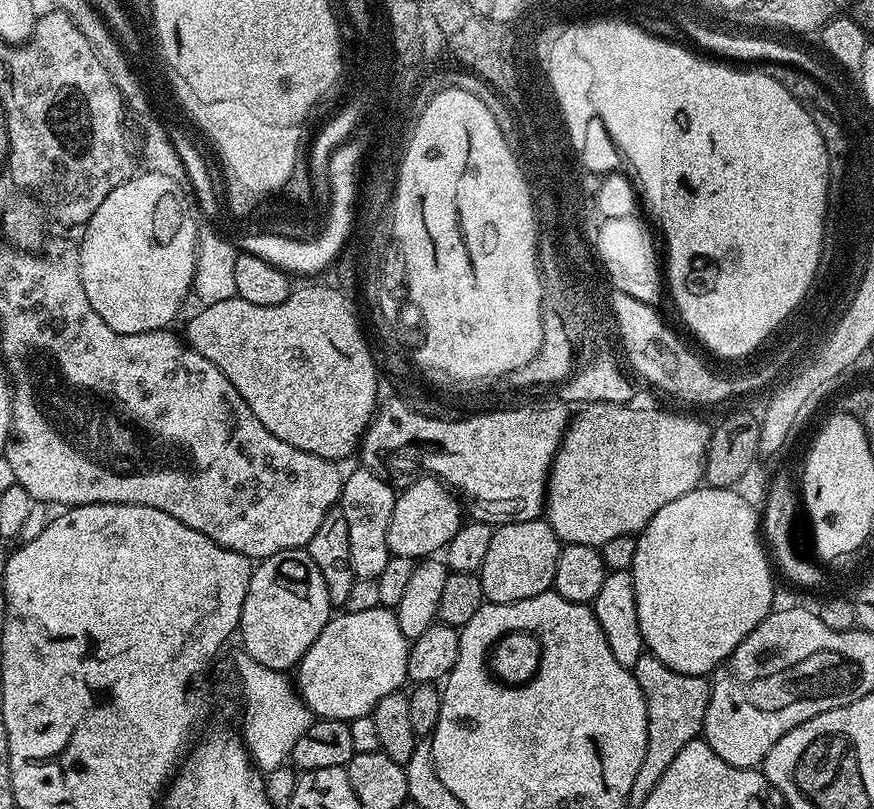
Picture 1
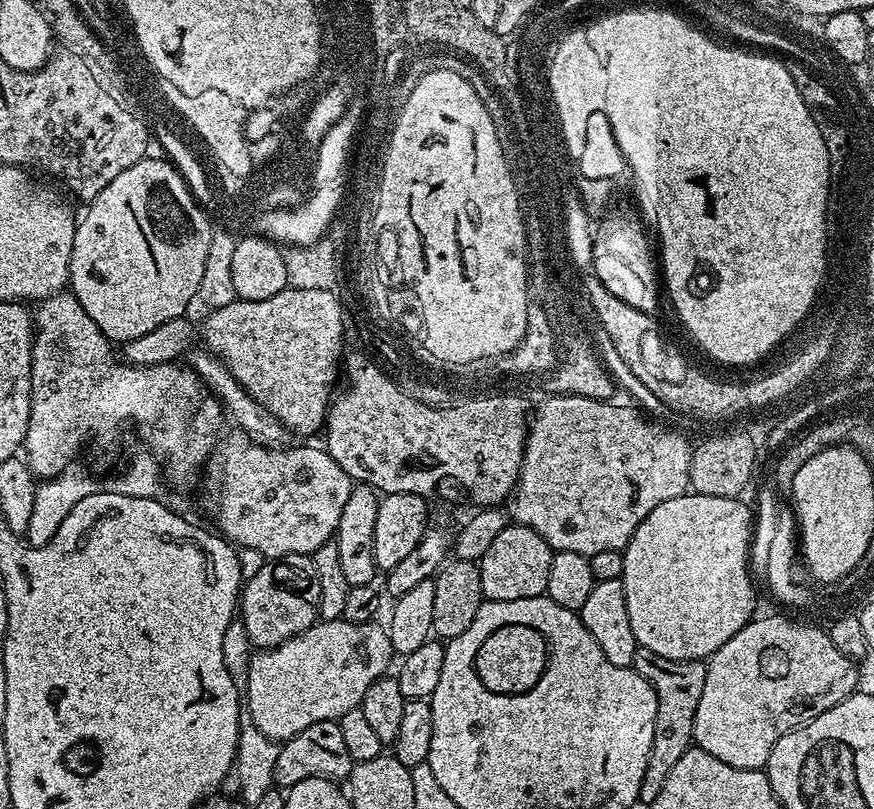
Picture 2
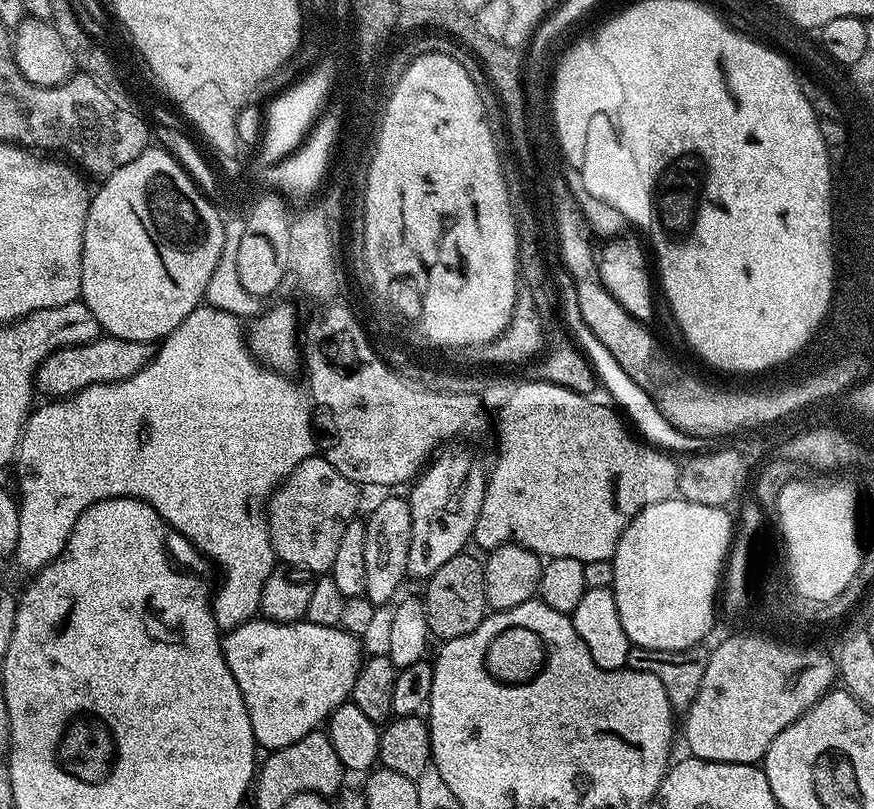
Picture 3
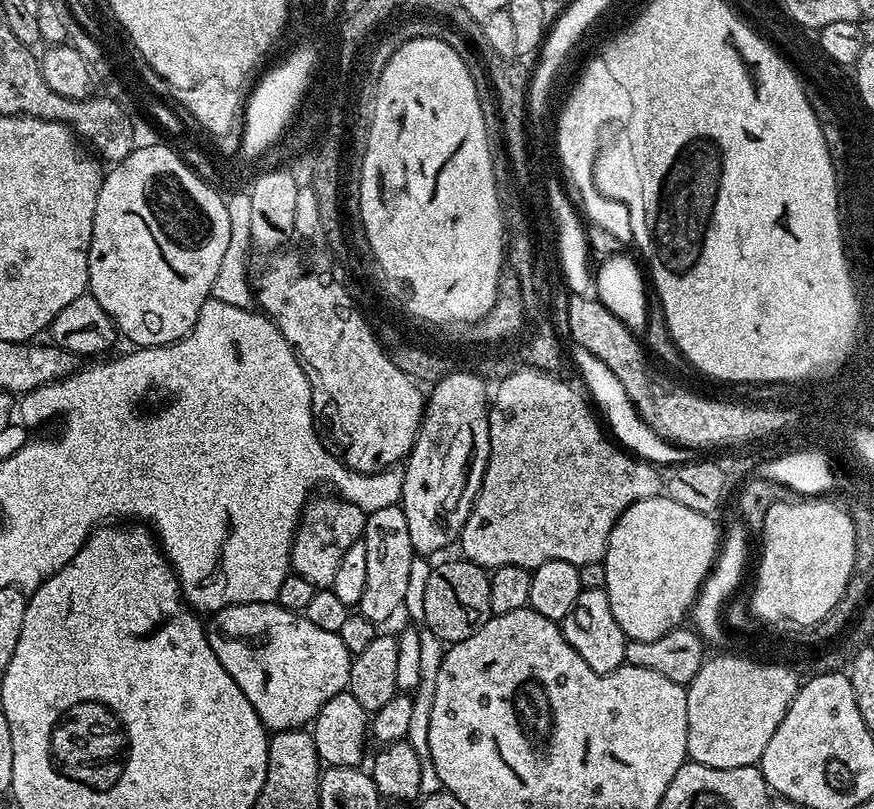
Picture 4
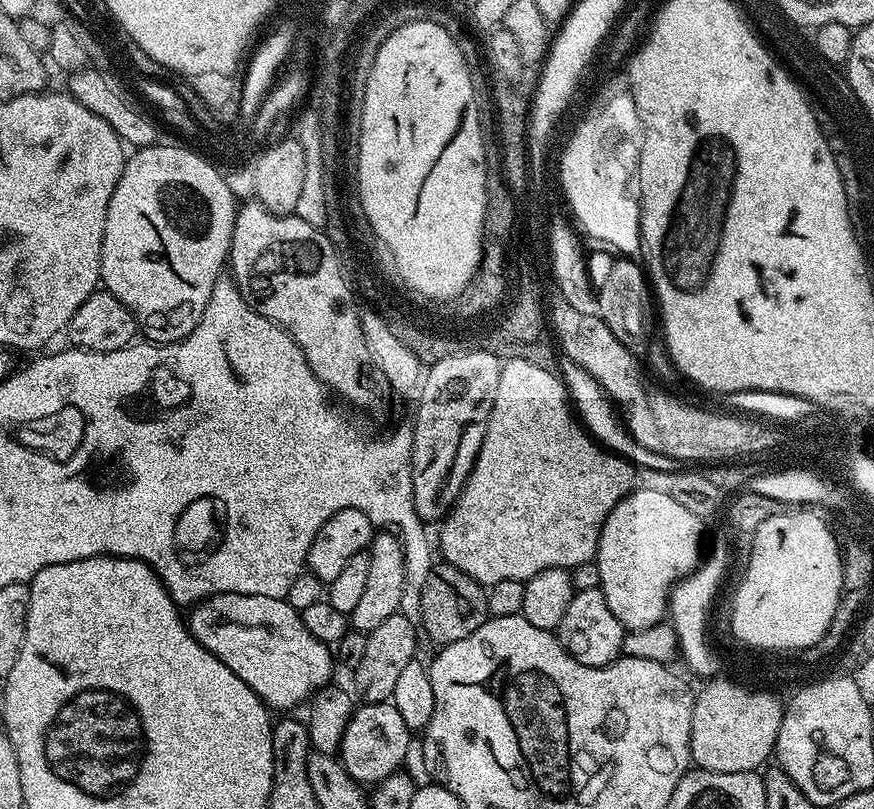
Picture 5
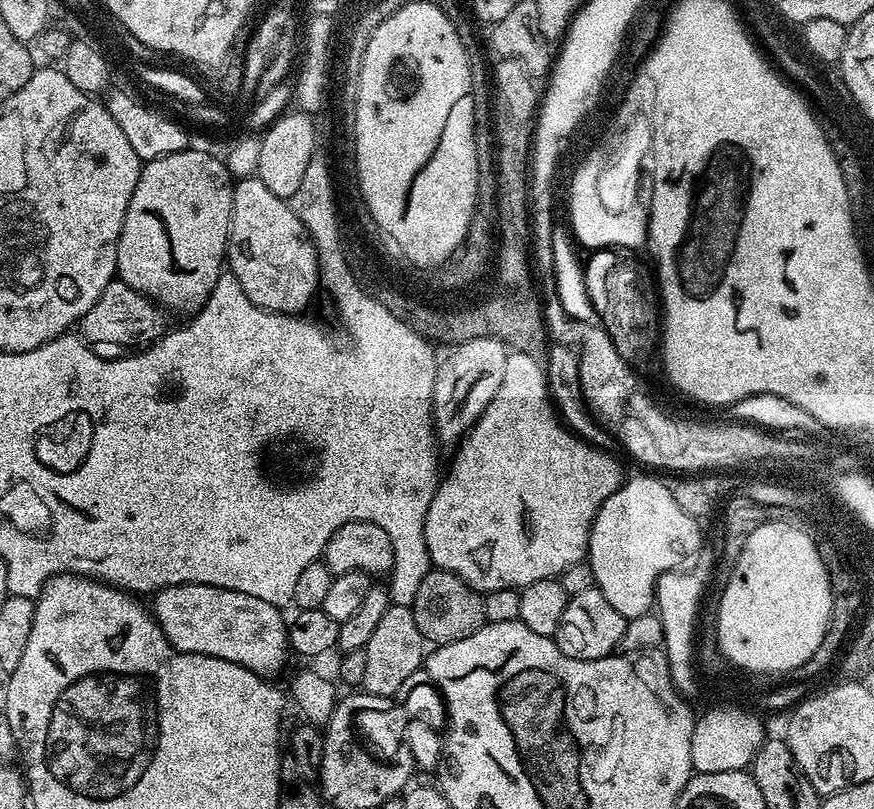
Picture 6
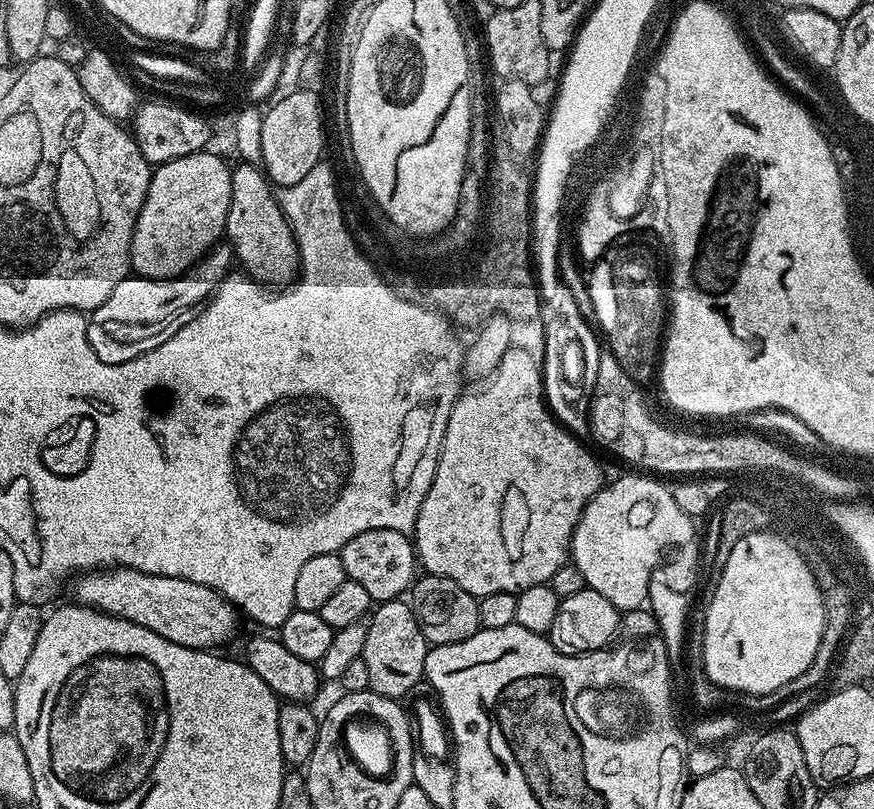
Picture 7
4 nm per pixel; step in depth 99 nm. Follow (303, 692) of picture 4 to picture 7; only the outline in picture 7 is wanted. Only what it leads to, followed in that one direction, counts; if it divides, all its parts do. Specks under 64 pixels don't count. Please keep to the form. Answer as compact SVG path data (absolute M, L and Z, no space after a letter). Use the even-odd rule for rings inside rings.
M115 567L89 570L77 575L75 580L75 603L138 622L138 626L146 626L146 630L154 630L154 634L162 634L162 638L178 646L216 650L236 632L237 608L225 596L210 590L210 586L186 578L166 578L133 568Z

